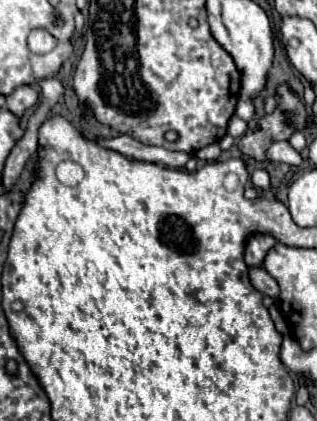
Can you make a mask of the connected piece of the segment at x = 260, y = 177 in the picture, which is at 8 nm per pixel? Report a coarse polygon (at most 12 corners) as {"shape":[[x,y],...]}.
{"shape":[[265,169],[251,174],[252,185],[266,193],[270,177]]}

